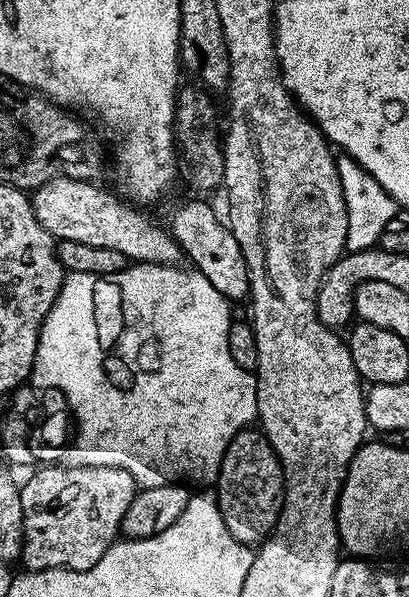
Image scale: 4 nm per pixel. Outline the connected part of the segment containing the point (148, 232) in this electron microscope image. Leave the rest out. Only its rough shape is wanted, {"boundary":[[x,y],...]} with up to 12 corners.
{"boundary":[[55,178],[31,191],[60,242],[175,266],[180,243],[96,185]]}

